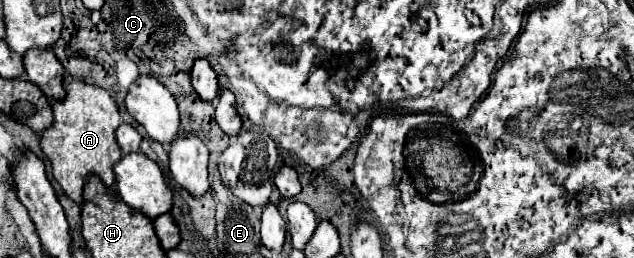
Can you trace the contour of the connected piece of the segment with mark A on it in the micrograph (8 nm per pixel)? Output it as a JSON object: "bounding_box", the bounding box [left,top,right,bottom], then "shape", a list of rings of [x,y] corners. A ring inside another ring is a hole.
{"bounding_box":[40,79,122,203],"shape":[[[64,79],[64,89],[66,97],[52,101],[54,123],[42,131],[40,149],[50,159],[54,179],[62,185],[64,193],[72,201],[80,203],[82,187],[90,173],[98,175],[108,187],[114,183],[112,165],[122,157],[122,151],[114,137],[114,131],[120,125],[120,113],[110,93],[98,85],[88,85],[82,79]]]}

